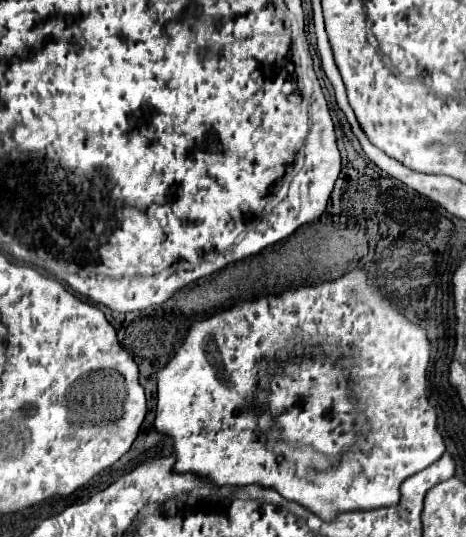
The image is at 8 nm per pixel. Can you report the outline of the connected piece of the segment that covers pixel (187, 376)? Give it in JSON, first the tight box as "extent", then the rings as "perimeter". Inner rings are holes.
{"extent":[154,269,446,521],"perimeter":[[[352,269],[346,275],[342,275],[334,281],[320,283],[320,285],[284,291],[278,296],[262,295],[256,299],[238,301],[236,305],[232,305],[228,309],[216,311],[214,315],[206,317],[204,321],[192,323],[188,327],[188,333],[186,333],[182,345],[178,347],[178,351],[172,355],[172,359],[166,363],[166,367],[162,367],[156,373],[158,407],[156,407],[154,427],[158,433],[172,437],[172,447],[174,447],[174,457],[176,457],[176,463],[174,463],[176,473],[192,473],[214,485],[242,487],[242,485],[256,483],[266,489],[276,489],[282,497],[286,497],[288,501],[300,503],[308,511],[316,513],[322,521],[334,521],[340,513],[346,513],[346,511],[366,511],[366,509],[398,505],[400,503],[400,485],[414,473],[418,473],[418,471],[426,469],[428,465],[432,465],[434,461],[438,461],[442,457],[442,453],[446,451],[444,437],[438,431],[436,409],[429,400],[430,351],[432,351],[432,343],[426,337],[426,329],[416,323],[410,323],[396,307],[392,307],[390,301],[386,301],[384,295],[380,293],[380,289],[376,289],[368,281],[364,269]],[[257,406],[265,407],[265,412],[274,418],[272,426],[263,431],[263,439],[260,439],[260,433],[256,429]]]}

